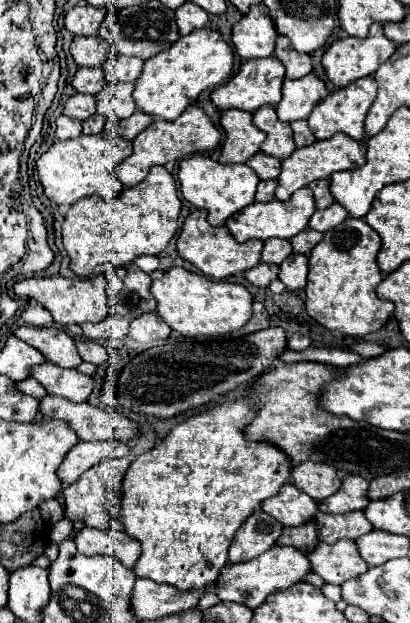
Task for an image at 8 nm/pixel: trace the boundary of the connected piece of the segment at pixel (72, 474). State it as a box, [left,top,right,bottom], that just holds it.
[60,441,130,483]

